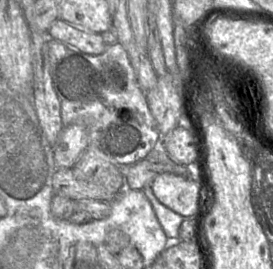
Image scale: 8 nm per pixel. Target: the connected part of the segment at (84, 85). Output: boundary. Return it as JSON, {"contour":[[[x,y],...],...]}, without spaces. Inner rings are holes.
{"contour":[[[48,38],[48,57],[63,126],[83,125],[92,150],[97,150],[117,166],[128,167],[146,159],[161,147],[157,122],[139,86],[128,54],[120,43],[107,46],[100,55],[89,55]]]}

